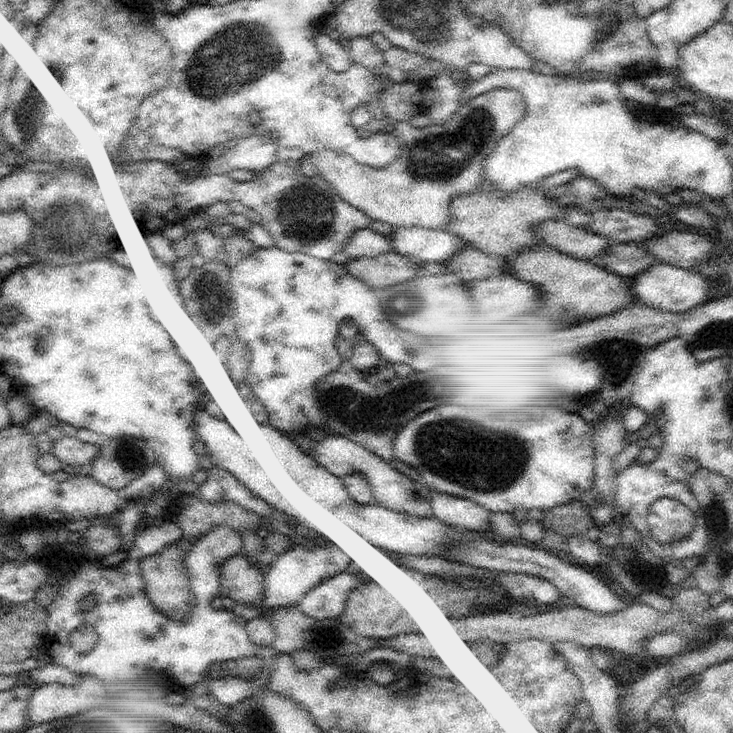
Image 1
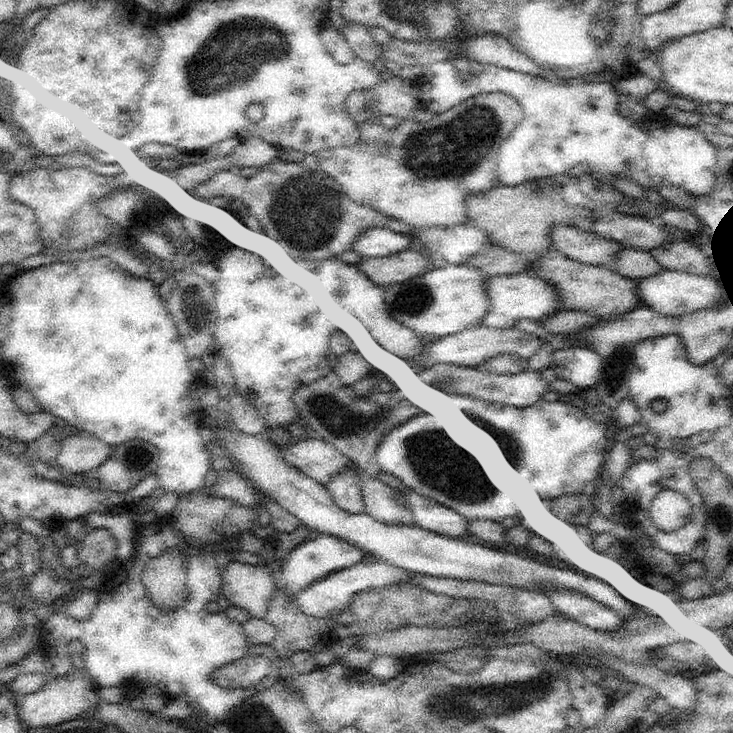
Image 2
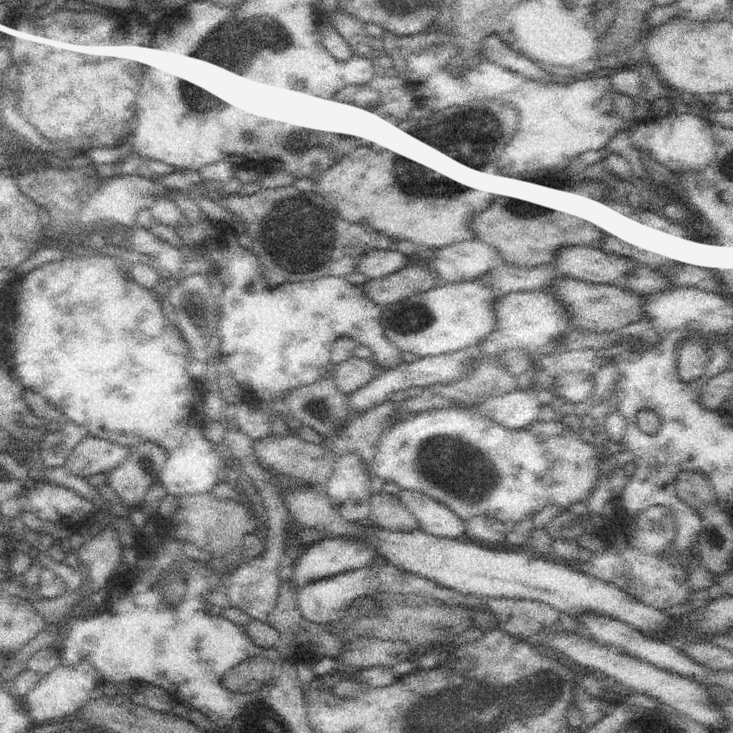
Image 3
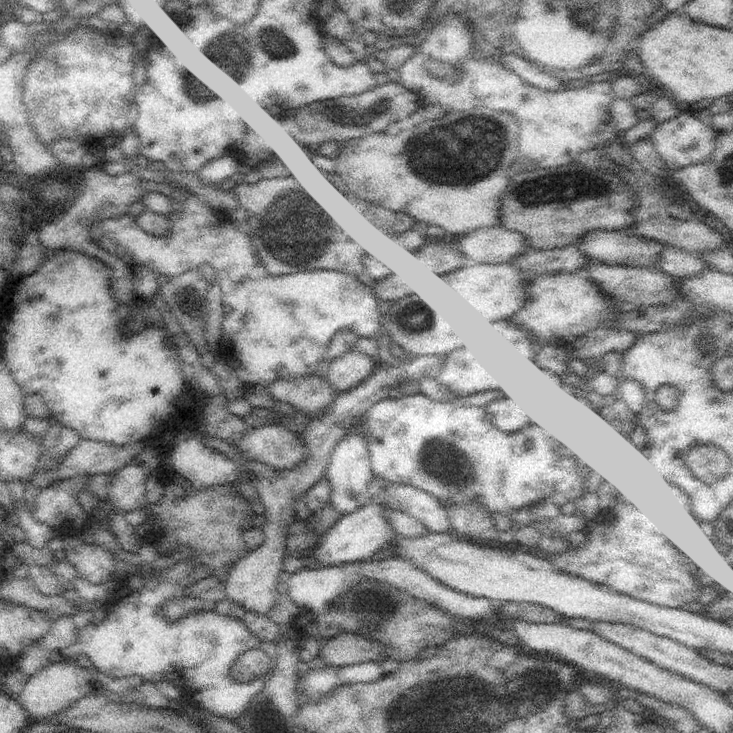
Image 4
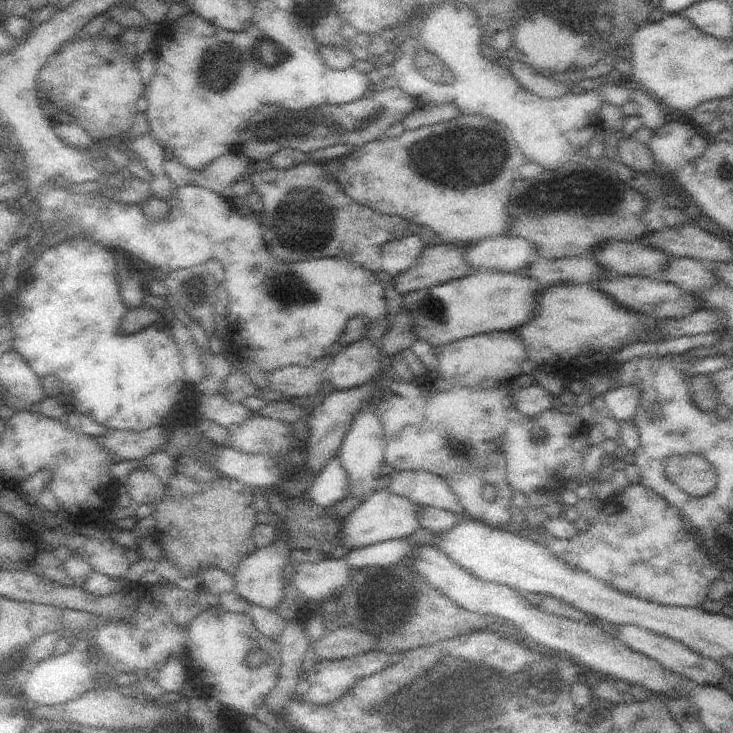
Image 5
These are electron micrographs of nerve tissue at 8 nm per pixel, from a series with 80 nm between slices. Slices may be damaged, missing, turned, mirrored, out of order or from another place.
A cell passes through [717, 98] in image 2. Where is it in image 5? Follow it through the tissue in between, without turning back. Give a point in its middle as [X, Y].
[684, 66]

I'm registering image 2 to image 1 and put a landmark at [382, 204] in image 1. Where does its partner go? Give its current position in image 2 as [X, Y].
[383, 200]

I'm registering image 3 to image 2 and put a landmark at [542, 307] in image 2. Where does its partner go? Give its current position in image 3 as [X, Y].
[533, 324]

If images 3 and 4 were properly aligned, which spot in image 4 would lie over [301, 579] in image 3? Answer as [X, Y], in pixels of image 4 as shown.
[299, 573]

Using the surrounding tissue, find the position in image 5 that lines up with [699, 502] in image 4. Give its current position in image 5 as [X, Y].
[687, 514]

